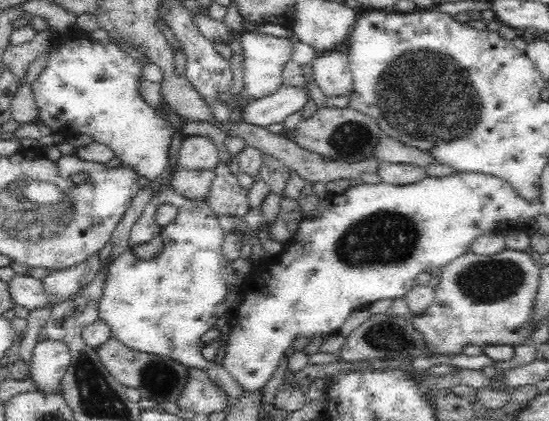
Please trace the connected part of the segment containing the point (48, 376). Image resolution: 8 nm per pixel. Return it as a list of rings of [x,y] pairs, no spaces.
[[[43,338],[33,351],[29,379],[38,386],[39,392],[62,392],[61,381],[71,364],[70,350],[60,340]]]

